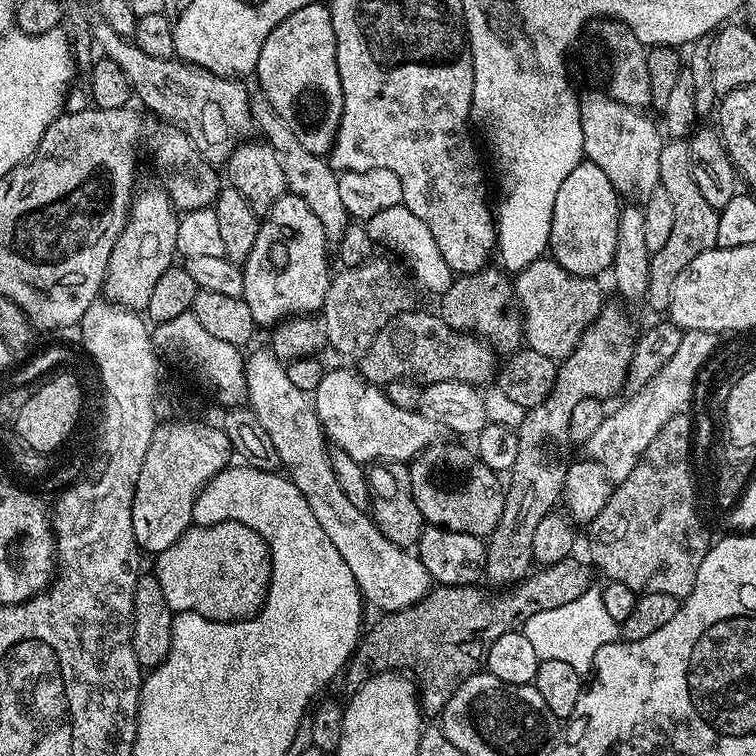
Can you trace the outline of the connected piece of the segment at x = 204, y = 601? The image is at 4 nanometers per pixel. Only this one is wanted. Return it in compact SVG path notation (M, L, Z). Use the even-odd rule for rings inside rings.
M227 520L190 526L172 546L155 553L154 560L156 581L158 586L162 586L162 594L166 594L166 602L173 613L197 612L208 620L247 620L263 608L268 597L268 583L272 581L272 553L268 550L268 541L242 522ZM216 588L221 596L212 596Z

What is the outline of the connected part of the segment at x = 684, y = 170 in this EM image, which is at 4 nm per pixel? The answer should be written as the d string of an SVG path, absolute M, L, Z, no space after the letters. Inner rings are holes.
M672 138L665 142L662 146L662 158L658 158L658 170L659 187L664 188L666 194L670 194L674 205L674 231L670 233L670 239L666 246L662 246L662 250L651 253L646 304L654 311L664 314L670 306L670 294L674 294L674 282L678 279L678 274L682 274L689 262L698 258L698 254L716 247L720 213L717 208L710 206L710 202L706 202L706 197L699 192L698 185L694 182L687 139Z

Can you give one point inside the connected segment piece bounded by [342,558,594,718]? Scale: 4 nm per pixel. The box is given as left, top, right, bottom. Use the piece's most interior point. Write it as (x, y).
(444, 638)

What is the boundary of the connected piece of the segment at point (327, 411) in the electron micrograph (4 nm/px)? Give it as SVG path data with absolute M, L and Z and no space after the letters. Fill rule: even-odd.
M348 368L325 371L322 382L318 382L314 403L327 439L365 466L373 462L411 462L423 448L441 439L440 425L430 422L418 410L411 412L394 406L381 385L370 383L353 369L352 372Z

